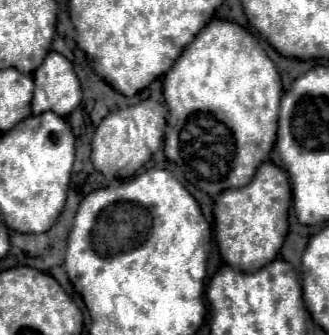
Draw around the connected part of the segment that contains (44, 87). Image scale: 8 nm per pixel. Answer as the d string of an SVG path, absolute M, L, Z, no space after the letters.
M56 51L48 53L46 61L34 71L34 84L31 102L31 111L34 115L54 111L60 117L68 117L80 105L80 81L74 75L72 63Z

